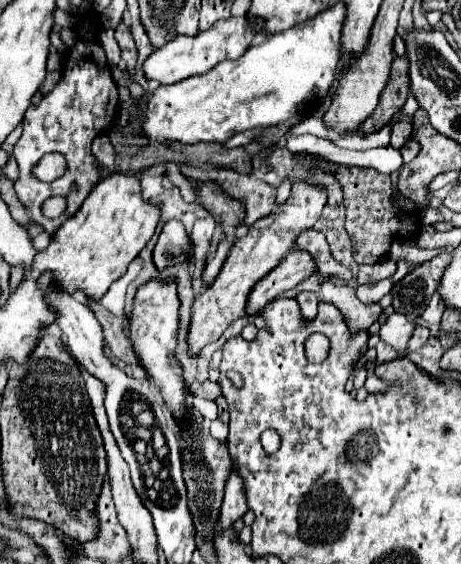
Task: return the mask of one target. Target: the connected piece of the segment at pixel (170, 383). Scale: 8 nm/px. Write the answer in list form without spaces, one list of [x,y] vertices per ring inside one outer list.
[[[151,280],[143,284],[135,296],[133,316],[129,320],[129,338],[141,356],[141,364],[147,372],[147,378],[159,388],[167,410],[179,418],[185,412],[185,382],[181,378],[181,368],[173,358],[173,348],[177,344],[177,312],[179,312],[179,298],[175,284],[161,284]]]

